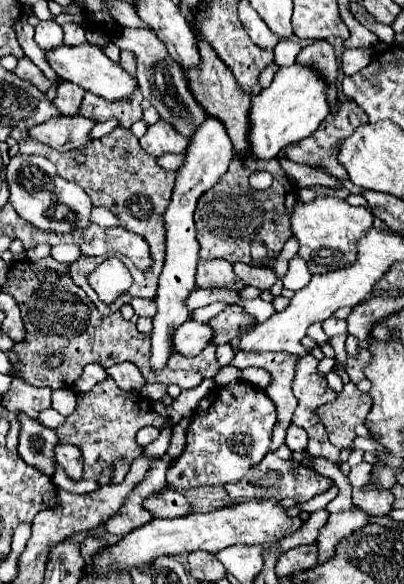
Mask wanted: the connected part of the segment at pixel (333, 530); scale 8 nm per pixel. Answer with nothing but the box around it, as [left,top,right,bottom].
[318,509,368,563]

